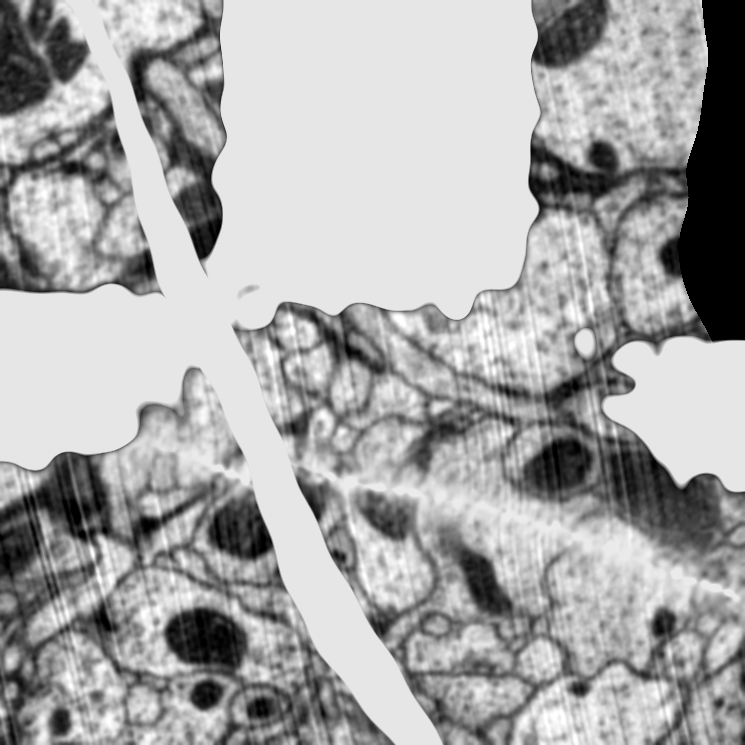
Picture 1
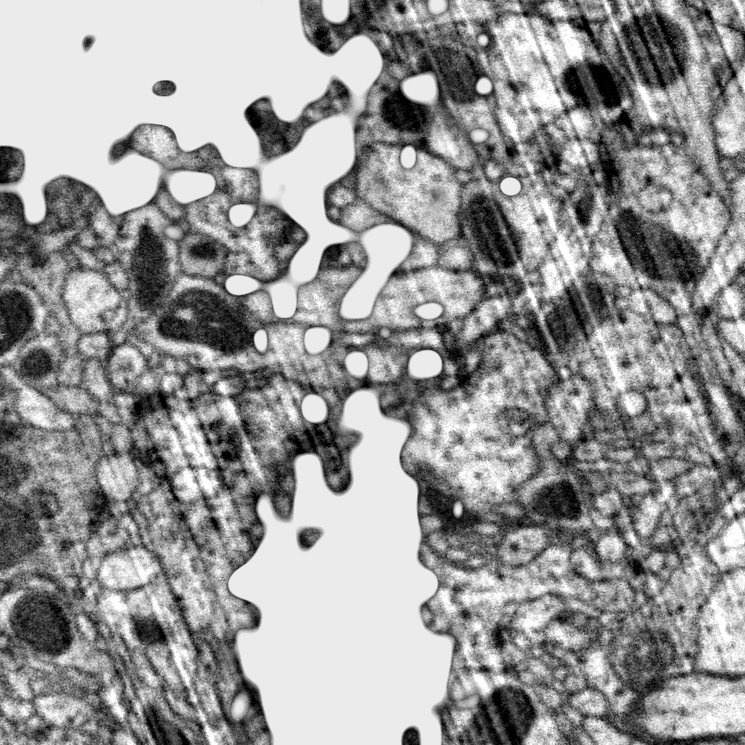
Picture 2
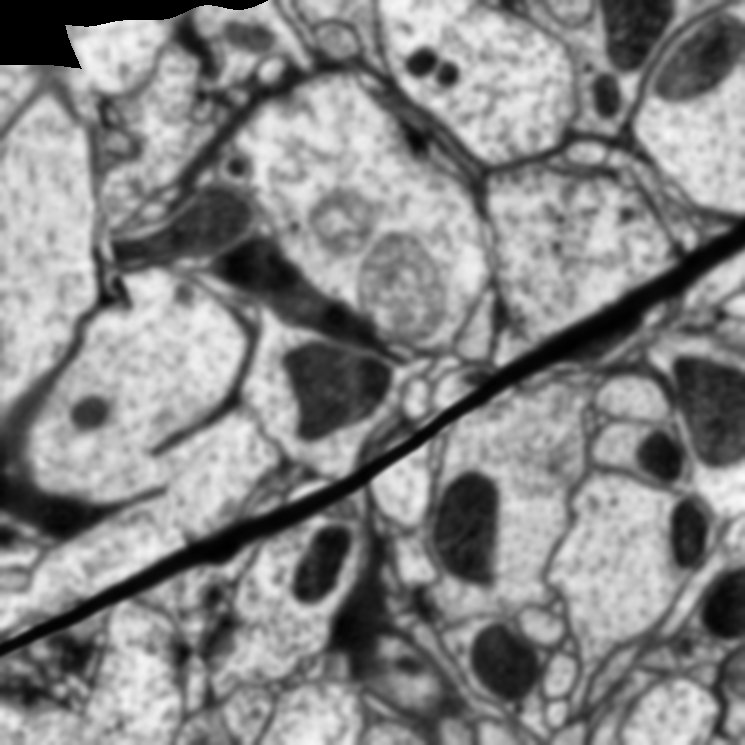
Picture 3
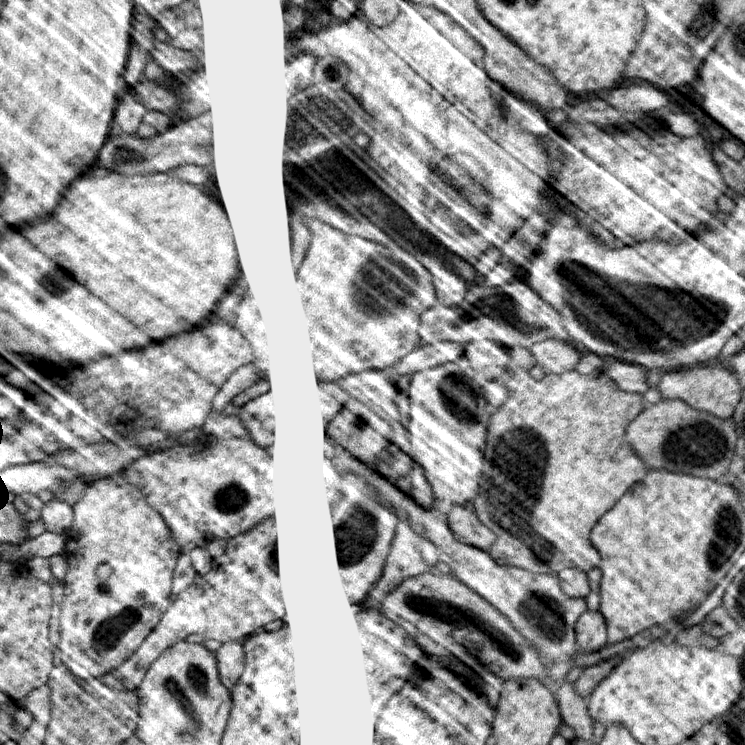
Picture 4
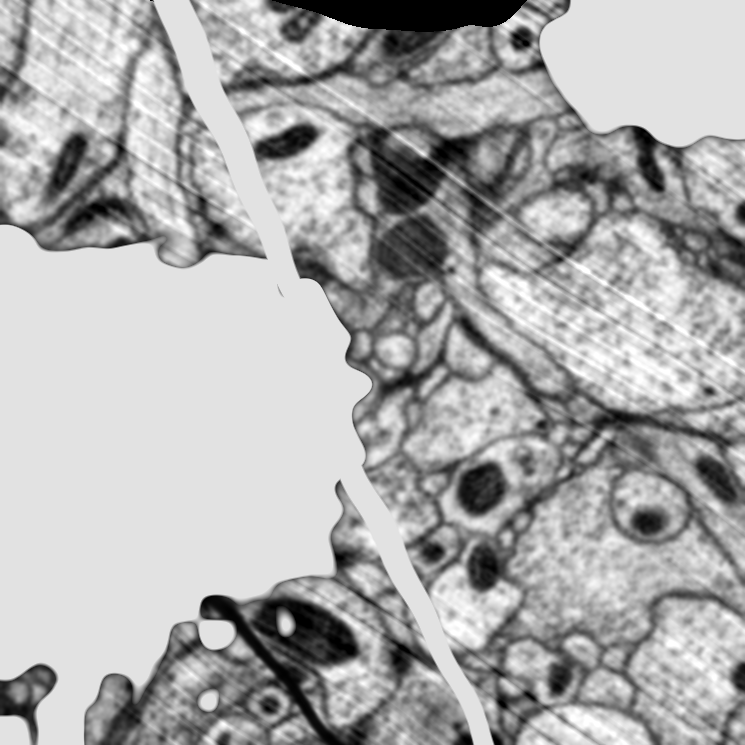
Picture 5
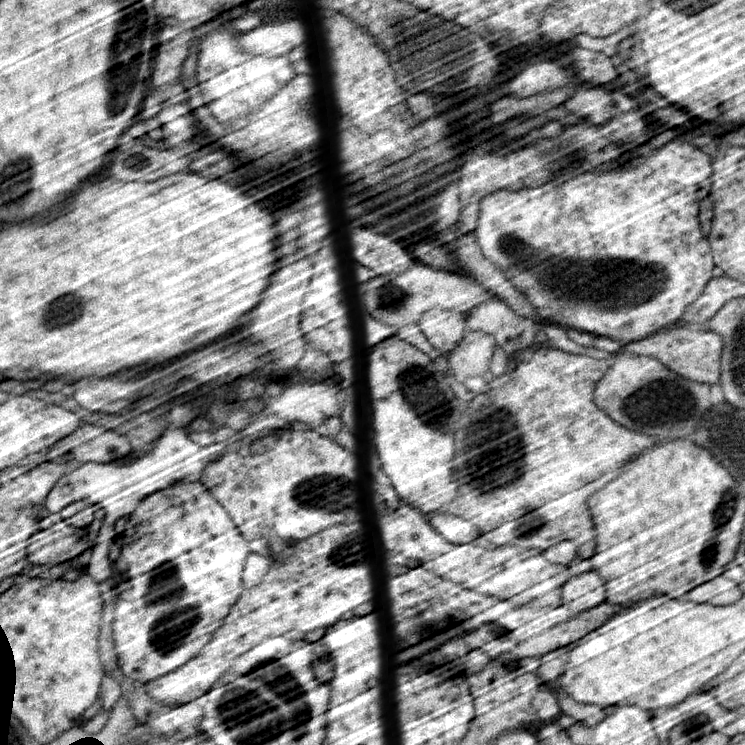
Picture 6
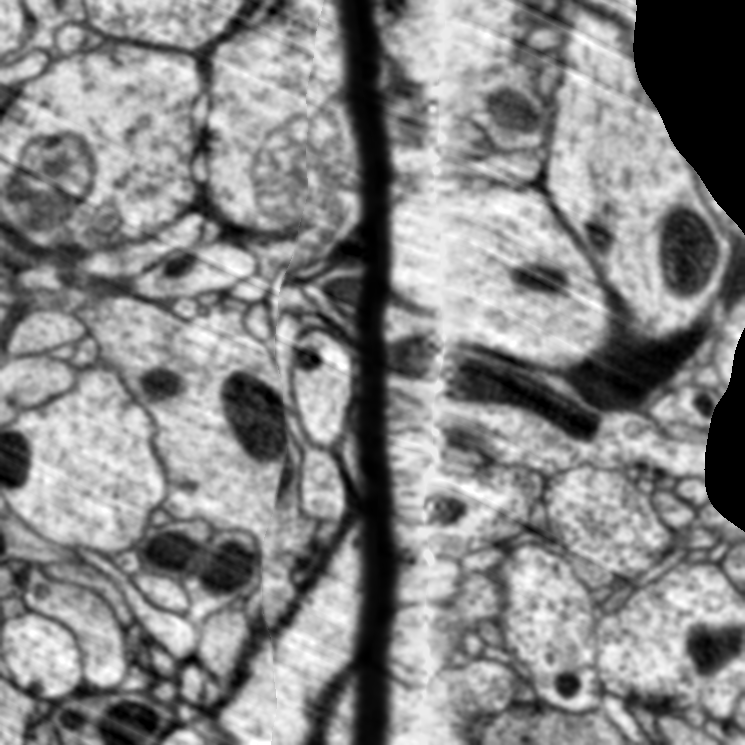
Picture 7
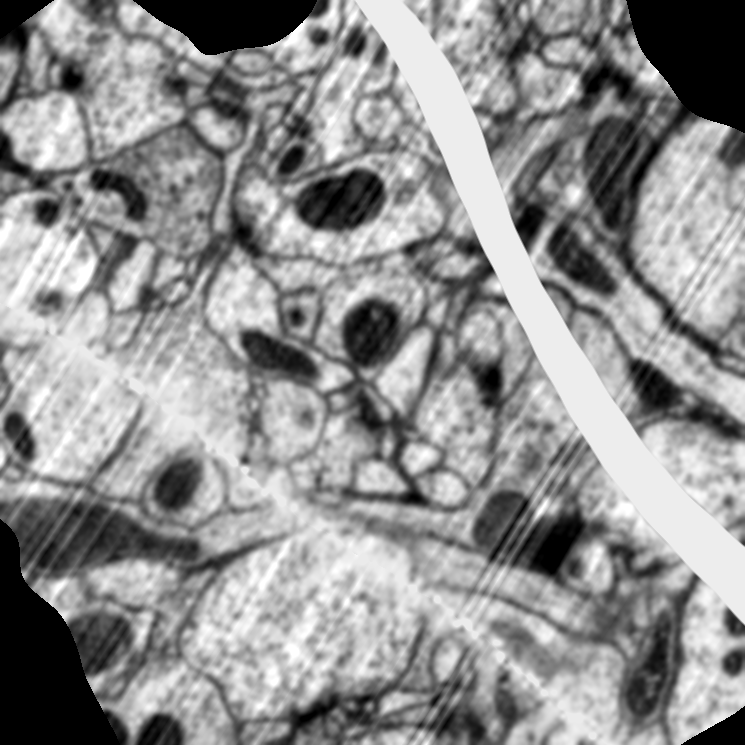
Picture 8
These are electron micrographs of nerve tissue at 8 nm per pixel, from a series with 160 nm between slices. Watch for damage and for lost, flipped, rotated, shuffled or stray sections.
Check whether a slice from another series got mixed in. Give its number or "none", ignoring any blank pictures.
2

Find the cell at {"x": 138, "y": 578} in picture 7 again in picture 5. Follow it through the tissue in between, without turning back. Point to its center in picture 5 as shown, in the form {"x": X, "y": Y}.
{"x": 601, "y": 687}

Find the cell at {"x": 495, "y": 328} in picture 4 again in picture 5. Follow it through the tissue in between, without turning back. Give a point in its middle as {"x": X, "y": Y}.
{"x": 400, "y": 351}

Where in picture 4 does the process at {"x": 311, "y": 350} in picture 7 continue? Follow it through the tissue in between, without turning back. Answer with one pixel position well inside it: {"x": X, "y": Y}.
{"x": 448, "y": 430}

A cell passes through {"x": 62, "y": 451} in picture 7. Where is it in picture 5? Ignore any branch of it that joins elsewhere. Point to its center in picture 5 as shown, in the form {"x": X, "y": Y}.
{"x": 700, "y": 665}

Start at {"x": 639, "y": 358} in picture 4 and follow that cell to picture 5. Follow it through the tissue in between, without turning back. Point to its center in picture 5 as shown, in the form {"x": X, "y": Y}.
{"x": 644, "y": 334}

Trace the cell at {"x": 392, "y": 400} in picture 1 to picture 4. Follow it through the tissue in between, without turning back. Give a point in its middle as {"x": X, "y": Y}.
{"x": 558, "y": 357}

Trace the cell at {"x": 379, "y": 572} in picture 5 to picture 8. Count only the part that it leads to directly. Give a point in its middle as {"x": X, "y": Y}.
{"x": 288, "y": 276}

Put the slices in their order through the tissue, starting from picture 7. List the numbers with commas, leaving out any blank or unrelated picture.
7, 3, 4, 6, 1, 8, 5

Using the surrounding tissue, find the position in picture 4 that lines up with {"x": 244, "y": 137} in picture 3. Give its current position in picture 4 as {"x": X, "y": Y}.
{"x": 334, "y": 43}

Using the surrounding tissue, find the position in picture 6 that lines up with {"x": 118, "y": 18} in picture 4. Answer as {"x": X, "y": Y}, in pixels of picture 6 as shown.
{"x": 130, "y": 24}

